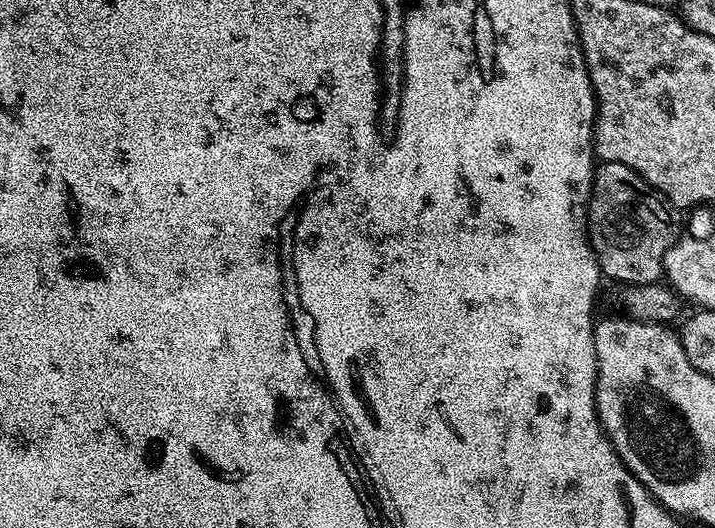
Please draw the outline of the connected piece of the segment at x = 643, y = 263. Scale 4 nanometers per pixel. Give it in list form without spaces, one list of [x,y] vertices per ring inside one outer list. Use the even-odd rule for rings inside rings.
[[[606,160],[597,167],[592,179],[592,203],[588,206],[588,235],[601,273],[607,279],[609,276],[610,279],[617,280],[617,285],[620,286],[661,283],[664,274],[664,255],[678,239],[676,224],[668,211],[669,205],[637,172],[630,170],[630,166]]]

